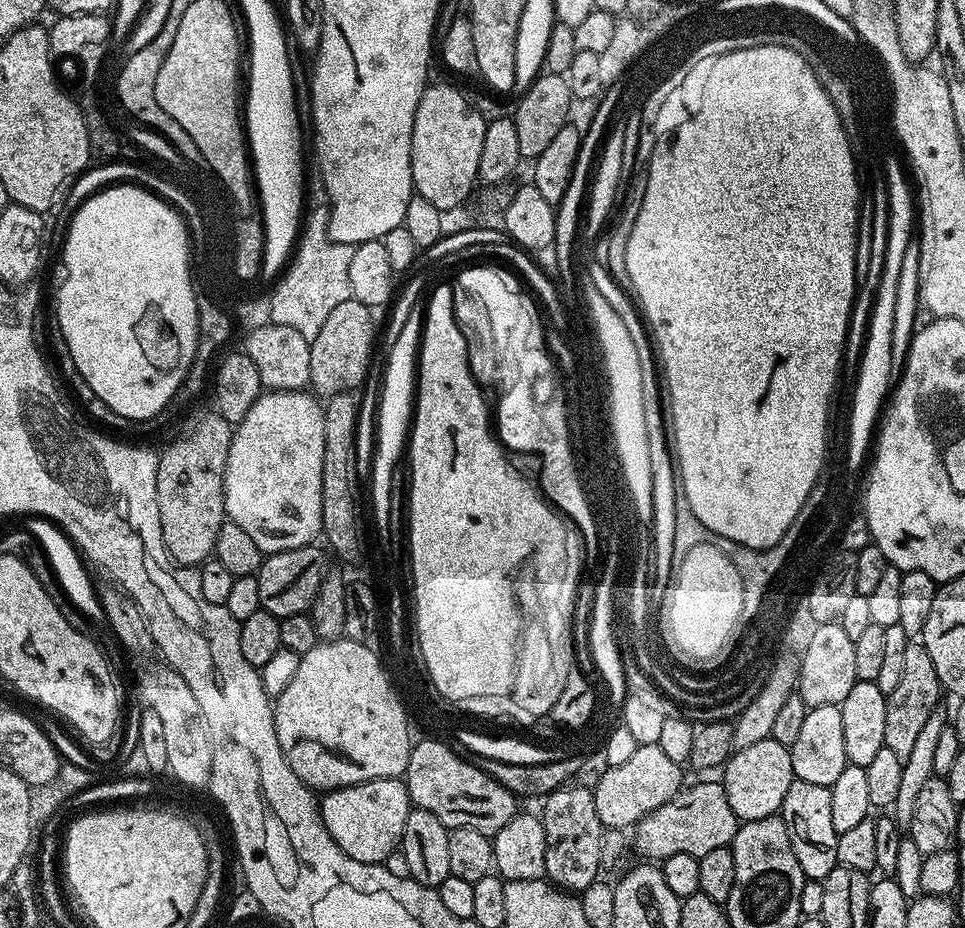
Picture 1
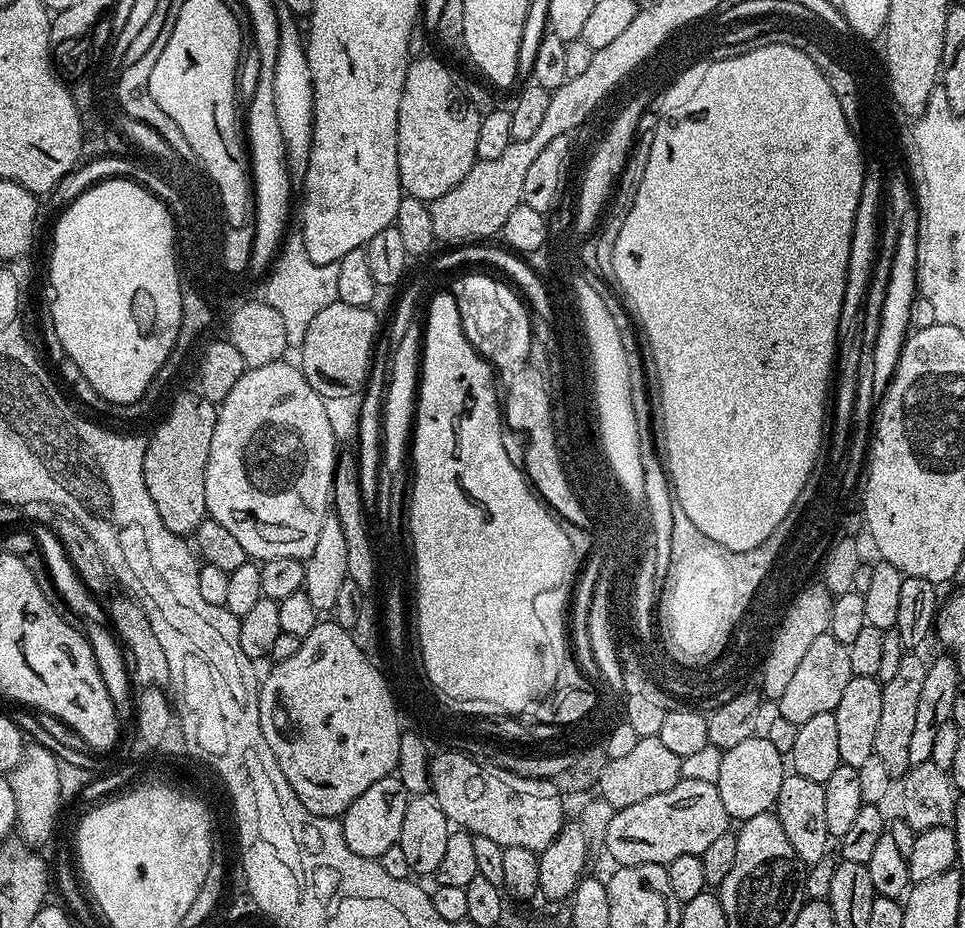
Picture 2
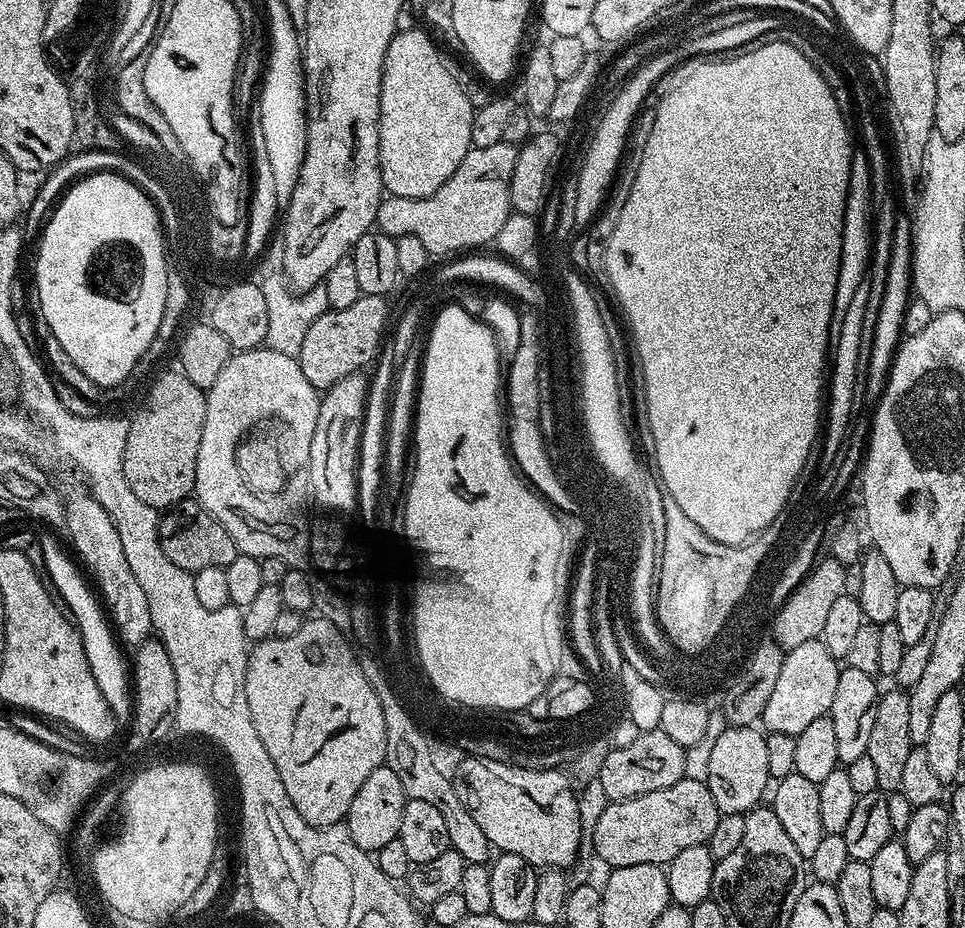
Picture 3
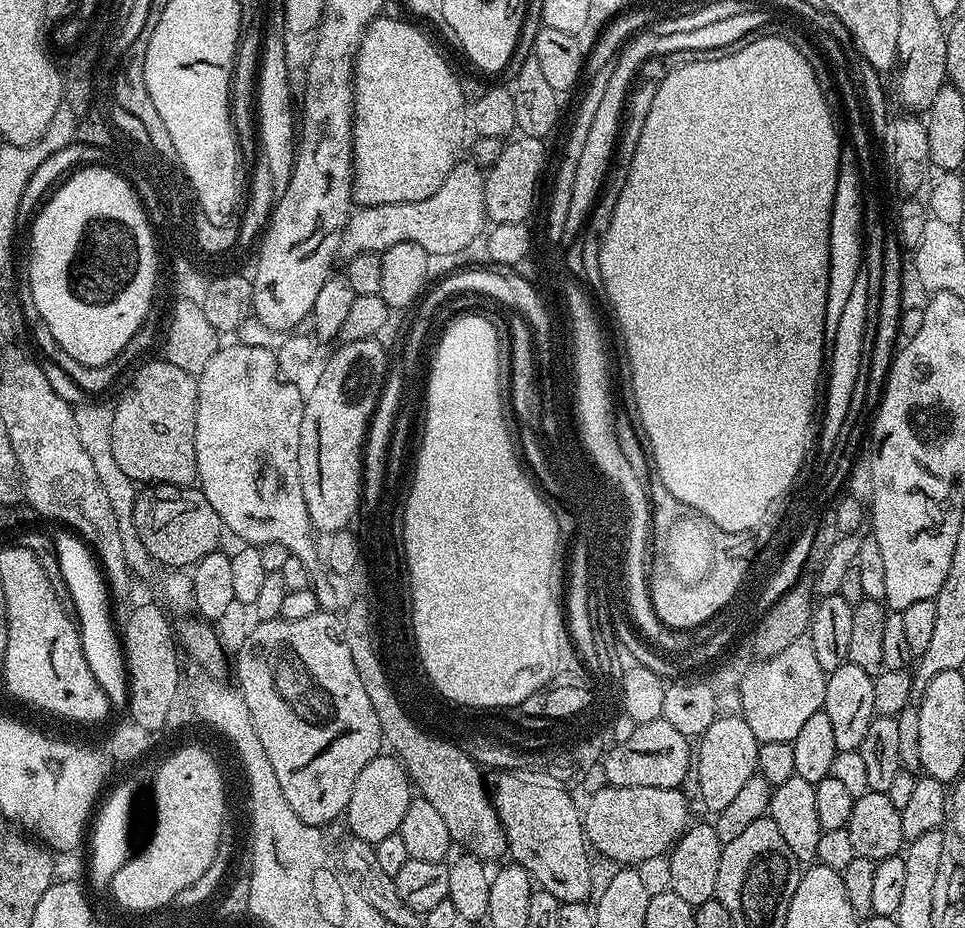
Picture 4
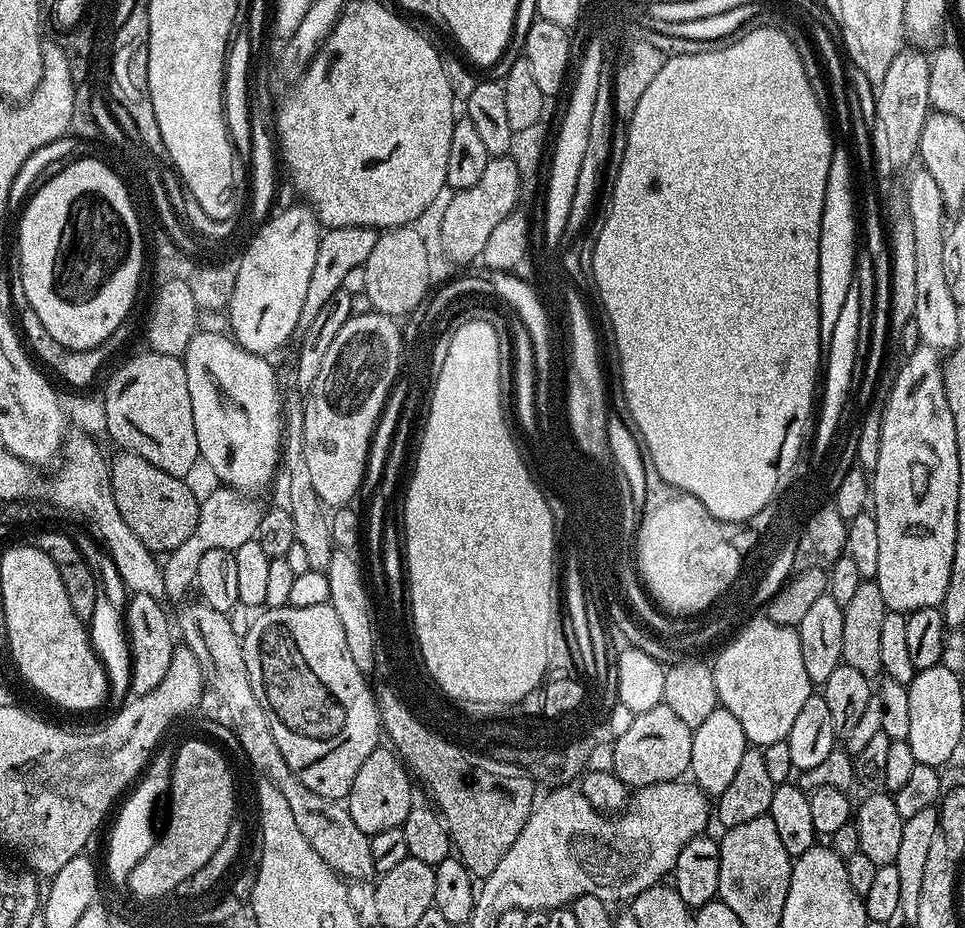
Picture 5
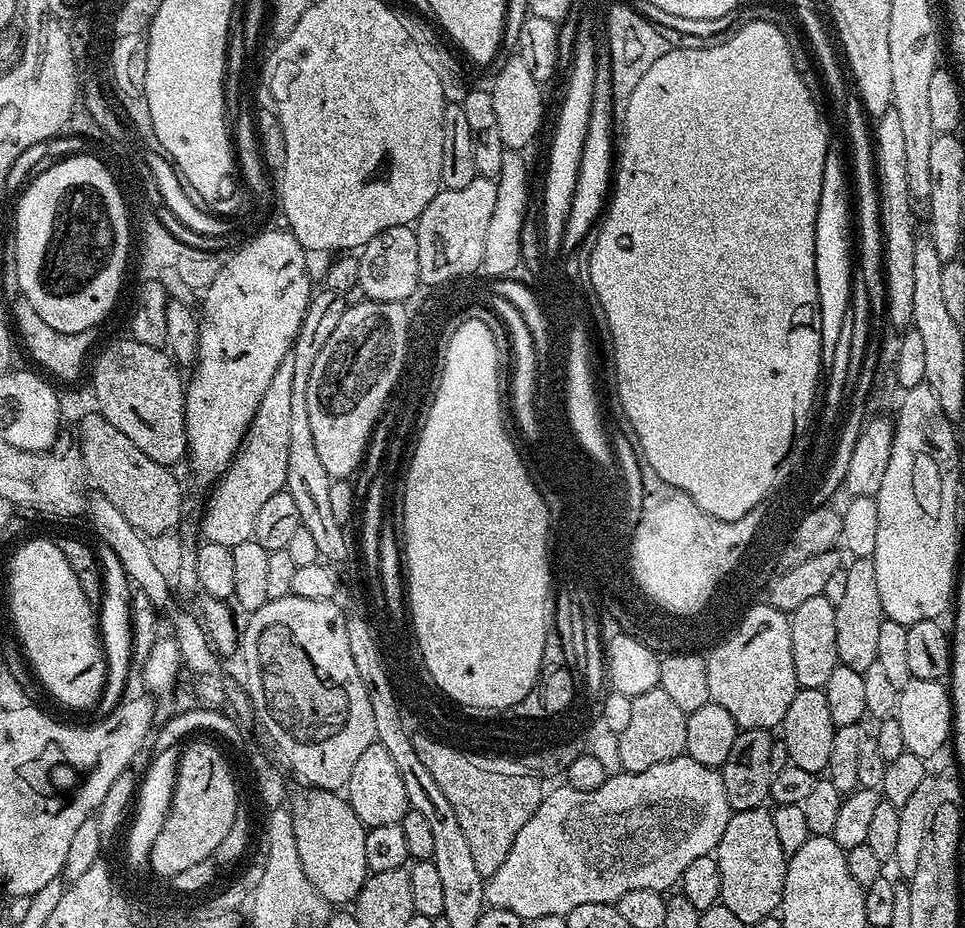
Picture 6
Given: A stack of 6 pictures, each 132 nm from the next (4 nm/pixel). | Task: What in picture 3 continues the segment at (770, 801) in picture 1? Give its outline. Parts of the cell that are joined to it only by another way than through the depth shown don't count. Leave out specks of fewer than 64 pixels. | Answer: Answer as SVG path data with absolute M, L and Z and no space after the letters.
M725 727L725 732L720 732L716 736L716 741L712 744L712 749L708 752L708 776L706 783L718 810L726 816L730 814L744 814L757 807L760 800L765 799L770 788L770 770L768 768L766 755L766 735L759 727L734 728Z

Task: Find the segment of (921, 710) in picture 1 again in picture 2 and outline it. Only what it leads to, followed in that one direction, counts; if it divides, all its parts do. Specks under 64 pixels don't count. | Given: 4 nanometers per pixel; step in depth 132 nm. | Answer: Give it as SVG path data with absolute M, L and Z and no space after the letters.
M905 654L898 662L898 670L882 684L882 711L878 714L878 730L874 733L874 755L882 758L886 770L893 778L902 778L912 767L910 741L914 734L914 722L928 664L920 654Z

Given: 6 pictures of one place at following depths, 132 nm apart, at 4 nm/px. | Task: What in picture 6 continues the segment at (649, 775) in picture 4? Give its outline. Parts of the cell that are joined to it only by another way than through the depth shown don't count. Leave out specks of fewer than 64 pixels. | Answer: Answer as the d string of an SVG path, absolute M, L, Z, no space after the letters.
M659 686L646 690L644 694L631 697L630 722L626 730L619 732L618 758L620 767L625 772L641 772L650 770L650 766L658 766L658 762L670 762L670 758L685 755L686 722L688 713L682 711L674 701L666 695L666 690Z

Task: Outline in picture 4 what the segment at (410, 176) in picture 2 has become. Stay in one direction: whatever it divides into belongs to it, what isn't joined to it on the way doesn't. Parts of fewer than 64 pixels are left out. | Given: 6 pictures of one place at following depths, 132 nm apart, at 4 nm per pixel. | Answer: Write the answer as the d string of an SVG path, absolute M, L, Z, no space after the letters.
M387 14L368 23L352 65L352 198L357 205L422 202L442 186L461 159L464 131L470 128L459 80L458 72L414 25Z

